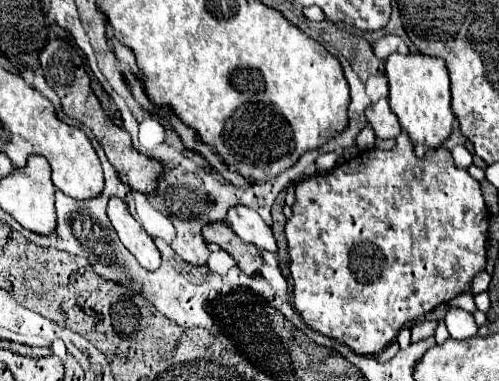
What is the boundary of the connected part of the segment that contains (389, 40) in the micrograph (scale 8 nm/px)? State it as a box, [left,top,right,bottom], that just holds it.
[373,34,409,60]

